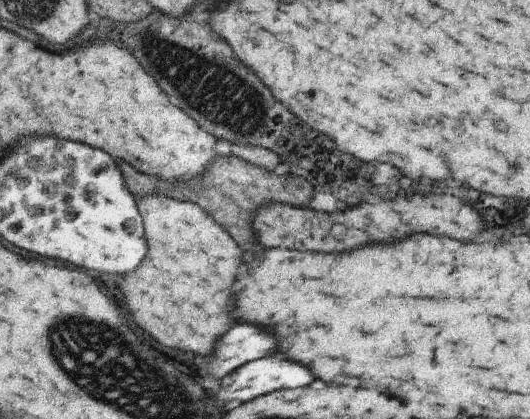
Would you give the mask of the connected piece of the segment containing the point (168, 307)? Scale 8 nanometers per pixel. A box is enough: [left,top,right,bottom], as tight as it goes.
[119,194,243,357]

